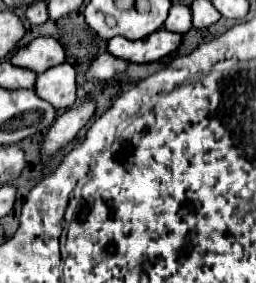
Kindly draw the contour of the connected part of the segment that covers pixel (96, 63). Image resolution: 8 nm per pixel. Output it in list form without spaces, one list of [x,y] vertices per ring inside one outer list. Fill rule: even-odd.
[[[105,52],[105,54],[99,54],[99,56],[89,64],[85,78],[87,78],[87,82],[93,82],[95,78],[105,82],[105,80],[111,80],[115,74],[123,72],[127,66],[129,66],[129,64],[127,64],[125,60],[119,60],[119,58],[111,56],[109,52]]]

